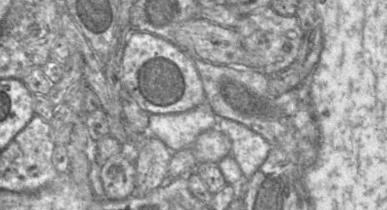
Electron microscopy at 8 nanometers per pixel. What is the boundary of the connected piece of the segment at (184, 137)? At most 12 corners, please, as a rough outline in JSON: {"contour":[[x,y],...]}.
{"contour":[[206,102],[150,114],[148,132],[177,152],[217,124]]}

